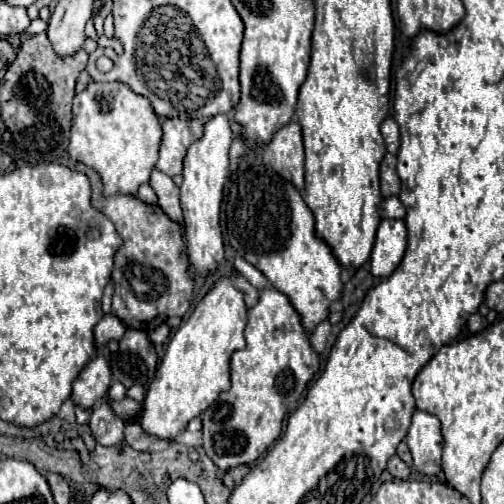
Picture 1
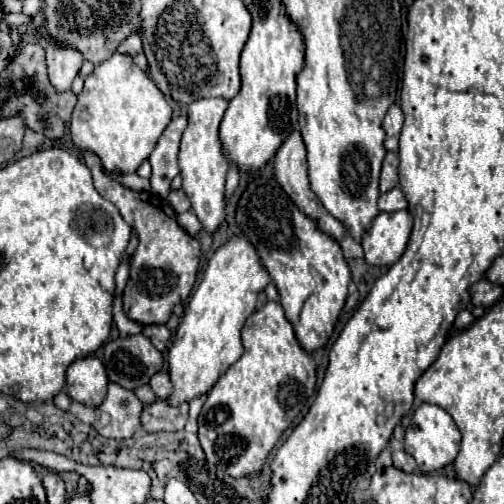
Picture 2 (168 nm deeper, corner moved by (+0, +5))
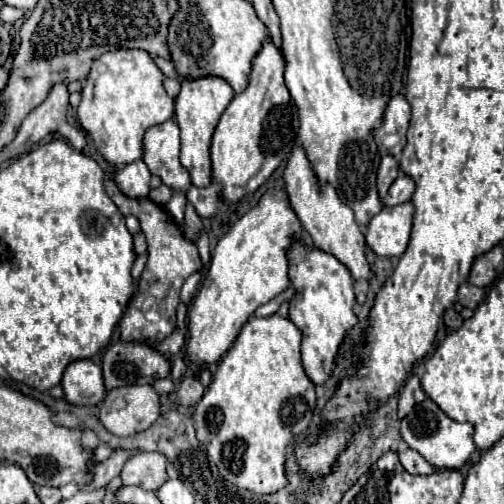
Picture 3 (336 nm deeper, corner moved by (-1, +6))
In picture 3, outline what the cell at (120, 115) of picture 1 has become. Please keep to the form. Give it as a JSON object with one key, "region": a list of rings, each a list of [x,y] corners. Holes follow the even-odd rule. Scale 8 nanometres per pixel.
{"region":[[[117,49],[101,55],[81,89],[81,103],[75,119],[93,139],[95,149],[115,167],[125,167],[143,157],[143,135],[149,127],[173,117],[175,101],[163,89],[163,73],[147,51]]]}

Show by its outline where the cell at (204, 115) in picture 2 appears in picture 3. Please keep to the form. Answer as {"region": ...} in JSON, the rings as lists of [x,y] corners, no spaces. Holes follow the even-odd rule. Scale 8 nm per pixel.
{"region":[[[205,77],[197,81],[183,81],[181,93],[175,99],[175,119],[181,129],[181,165],[189,171],[191,183],[195,187],[207,187],[213,181],[211,175],[211,137],[217,127],[217,121],[229,101],[233,99],[233,89],[229,83],[217,77]]]}

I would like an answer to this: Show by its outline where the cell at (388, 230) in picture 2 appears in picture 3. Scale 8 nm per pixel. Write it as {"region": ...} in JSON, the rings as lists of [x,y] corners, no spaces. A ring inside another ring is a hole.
{"region":[[[411,201],[397,207],[383,207],[367,225],[365,241],[369,249],[377,257],[401,257],[409,243],[413,213]]]}

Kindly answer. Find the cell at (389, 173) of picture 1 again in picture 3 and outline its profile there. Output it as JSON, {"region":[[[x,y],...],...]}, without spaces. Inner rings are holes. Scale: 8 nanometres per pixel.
{"region":[[[385,155],[381,159],[381,167],[379,167],[379,173],[377,173],[377,187],[379,187],[379,197],[383,199],[385,193],[389,191],[391,183],[397,179],[399,175],[399,163],[393,155]]]}

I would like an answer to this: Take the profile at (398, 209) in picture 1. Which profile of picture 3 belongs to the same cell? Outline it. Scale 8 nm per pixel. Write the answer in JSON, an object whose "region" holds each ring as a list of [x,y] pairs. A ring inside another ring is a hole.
{"region":[[[401,173],[401,175],[395,179],[395,183],[389,187],[389,193],[387,193],[387,197],[383,199],[383,203],[385,203],[387,207],[401,205],[401,203],[405,203],[405,201],[409,201],[409,199],[411,199],[413,189],[415,189],[413,179]]]}

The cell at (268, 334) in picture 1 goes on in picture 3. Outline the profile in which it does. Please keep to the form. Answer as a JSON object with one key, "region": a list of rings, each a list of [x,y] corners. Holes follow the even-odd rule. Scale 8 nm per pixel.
{"region":[[[279,313],[269,317],[249,317],[243,325],[233,347],[217,365],[213,383],[195,405],[197,439],[207,449],[209,459],[217,465],[219,473],[241,489],[253,493],[275,493],[287,485],[285,477],[285,449],[295,435],[303,433],[315,411],[315,385],[307,377],[301,363],[301,331]]]}

